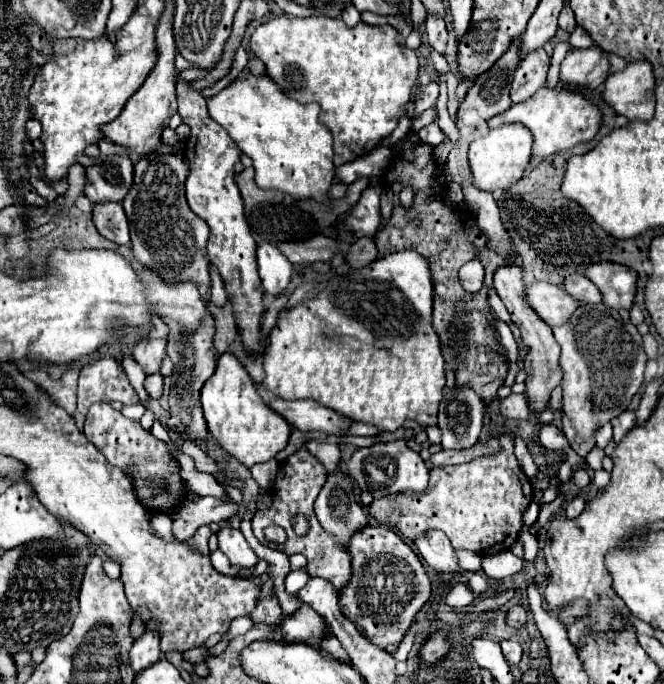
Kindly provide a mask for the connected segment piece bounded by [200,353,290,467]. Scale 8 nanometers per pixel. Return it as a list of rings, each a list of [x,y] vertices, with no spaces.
[[[230,353],[218,357],[214,375],[202,387],[200,403],[210,435],[220,443],[224,451],[228,451],[246,467],[274,459],[288,445],[290,425],[284,421],[284,417],[278,417],[278,413],[264,405],[262,397],[254,389],[250,375]]]

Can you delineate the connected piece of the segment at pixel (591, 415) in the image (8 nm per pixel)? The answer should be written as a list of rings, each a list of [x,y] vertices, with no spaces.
[[[604,303],[580,305],[572,317],[564,325],[554,327],[552,333],[562,347],[562,431],[570,447],[584,458],[596,445],[594,433],[628,409],[644,381],[648,357],[636,327],[630,321],[622,321],[620,313]]]

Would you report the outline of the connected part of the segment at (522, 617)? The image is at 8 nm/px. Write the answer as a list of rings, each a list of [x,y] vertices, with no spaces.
[[[520,605],[512,607],[512,609],[508,611],[508,625],[512,625],[512,627],[522,627],[524,623],[526,623],[526,609],[520,607]]]

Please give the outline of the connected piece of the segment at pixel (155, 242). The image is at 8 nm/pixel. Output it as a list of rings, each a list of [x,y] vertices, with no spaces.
[[[148,155],[134,165],[134,183],[122,201],[132,237],[134,259],[166,277],[166,281],[194,281],[206,299],[210,275],[206,241],[210,229],[206,221],[192,213],[184,197],[184,181],[188,177],[188,165],[178,155]]]

